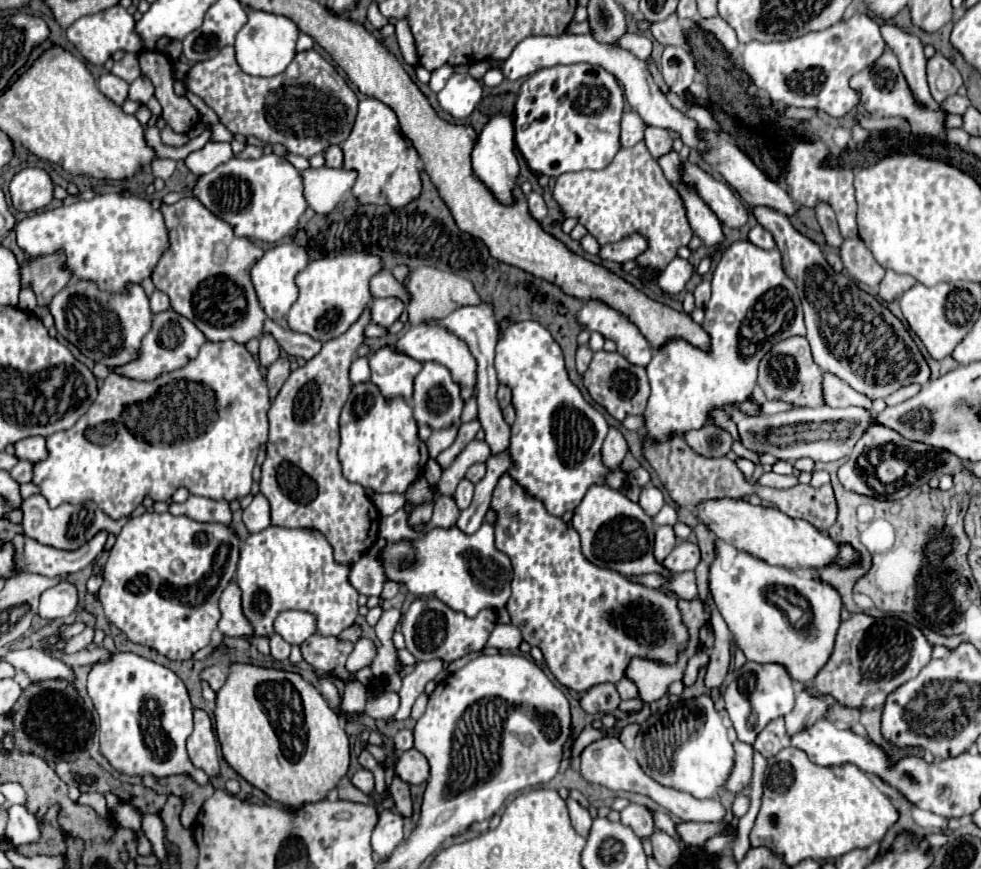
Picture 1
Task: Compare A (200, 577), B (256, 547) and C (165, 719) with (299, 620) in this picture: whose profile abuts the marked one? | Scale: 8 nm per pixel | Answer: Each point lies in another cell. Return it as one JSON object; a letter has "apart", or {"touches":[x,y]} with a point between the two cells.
{"A":"apart","B":{"touches":[298,610]},"C":"apart"}

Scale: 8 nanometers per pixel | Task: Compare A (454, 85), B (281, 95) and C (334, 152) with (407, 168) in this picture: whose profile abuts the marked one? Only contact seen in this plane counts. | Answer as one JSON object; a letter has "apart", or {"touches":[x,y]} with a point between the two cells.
{"A":"apart","B":{"touches":[352,125]},"C":{"touches":[342,155]}}

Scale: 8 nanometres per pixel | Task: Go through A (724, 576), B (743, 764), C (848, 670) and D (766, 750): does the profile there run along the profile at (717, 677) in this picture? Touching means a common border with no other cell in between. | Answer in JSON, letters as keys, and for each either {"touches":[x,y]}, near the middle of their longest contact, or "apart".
{"A":{"touches":[721,617]},"B":"apart","C":"apart","D":"apart"}

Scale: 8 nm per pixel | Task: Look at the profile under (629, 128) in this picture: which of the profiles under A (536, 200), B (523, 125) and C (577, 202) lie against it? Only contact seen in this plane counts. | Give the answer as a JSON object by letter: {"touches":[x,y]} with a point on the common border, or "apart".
{"A":"apart","B":{"touches":[619,129]},"C":{"touches":[631,146]}}

